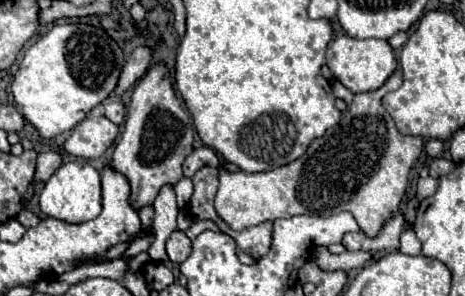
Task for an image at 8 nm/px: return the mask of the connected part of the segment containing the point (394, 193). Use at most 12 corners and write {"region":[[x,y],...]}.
{"region":[[355,94],[293,164],[219,166],[217,214],[247,230],[347,210],[377,236],[423,152]]}

